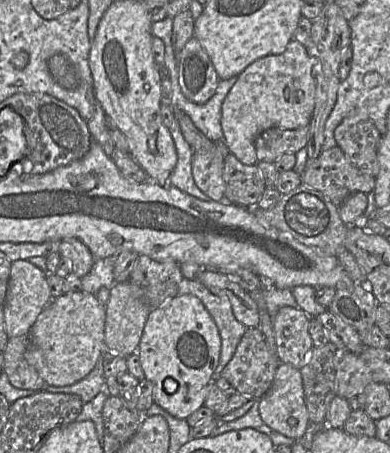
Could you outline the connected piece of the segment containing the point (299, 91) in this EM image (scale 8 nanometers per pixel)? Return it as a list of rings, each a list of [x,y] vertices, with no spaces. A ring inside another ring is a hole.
[[[291,40],[282,54],[268,55],[254,61],[237,77],[221,107],[221,127],[226,148],[241,163],[256,165],[257,136],[269,128],[292,130],[309,126],[315,106],[315,92],[313,58],[298,41]]]

